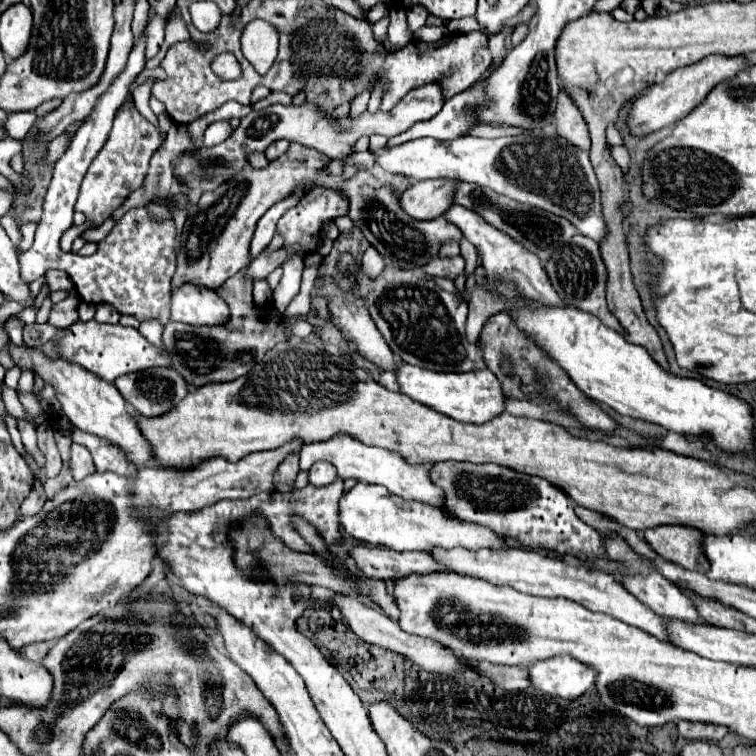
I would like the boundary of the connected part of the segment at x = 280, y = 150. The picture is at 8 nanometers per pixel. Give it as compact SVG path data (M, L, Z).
M286 140L274 142L274 144L266 150L266 158L268 158L268 160L276 160L278 156L282 156L282 154L288 152L288 146L290 146L290 142L286 142Z

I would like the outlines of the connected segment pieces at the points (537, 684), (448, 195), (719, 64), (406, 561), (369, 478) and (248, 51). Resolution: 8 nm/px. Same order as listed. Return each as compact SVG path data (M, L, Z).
M554 656L532 664L528 668L528 676L532 688L550 696L572 700L582 696L594 684L596 672L572 656Z
M422 180L400 196L402 210L414 220L434 220L452 204L454 180Z
M712 54L696 64L672 70L664 82L654 84L646 94L636 98L634 106L630 108L630 118L628 118L630 132L636 136L642 136L642 134L650 134L660 128L666 128L670 124L676 124L678 120L682 120L682 116L690 114L702 102L702 98L706 98L710 94L712 88L716 88L722 80L734 78L744 68L748 68L746 56L730 58L730 56L722 56L722 54Z
M358 544L350 550L350 560L366 578L400 578L406 574L428 574L436 570L446 570L436 564L428 552L396 552L390 548L368 548Z
M338 434L326 442L314 442L314 444L302 446L302 450L300 450L300 468L302 470L308 470L318 460L332 462L338 468L338 474L342 480L356 478L360 482L380 484L404 500L418 500L418 502L430 504L430 506L442 506L444 494L440 488L436 488L430 482L426 466L410 466L402 460L402 456L398 456L394 452L386 452L384 448L366 446L360 440L354 440L354 436L340 436Z
M254 20L244 28L242 34L242 54L256 68L256 72L266 74L274 64L278 52L278 30L266 20Z

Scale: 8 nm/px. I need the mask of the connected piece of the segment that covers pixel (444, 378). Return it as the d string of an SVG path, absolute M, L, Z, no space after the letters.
M402 362L398 364L396 380L402 394L458 422L482 424L504 412L504 394L500 382L488 368L472 370L472 372L434 372L434 370L424 370Z

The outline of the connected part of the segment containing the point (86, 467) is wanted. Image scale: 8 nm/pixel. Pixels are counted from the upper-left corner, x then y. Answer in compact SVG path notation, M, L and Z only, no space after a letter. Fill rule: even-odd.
M80 444L70 446L70 460L68 460L68 470L74 480L84 480L86 476L94 474L94 462L88 452L88 448Z

